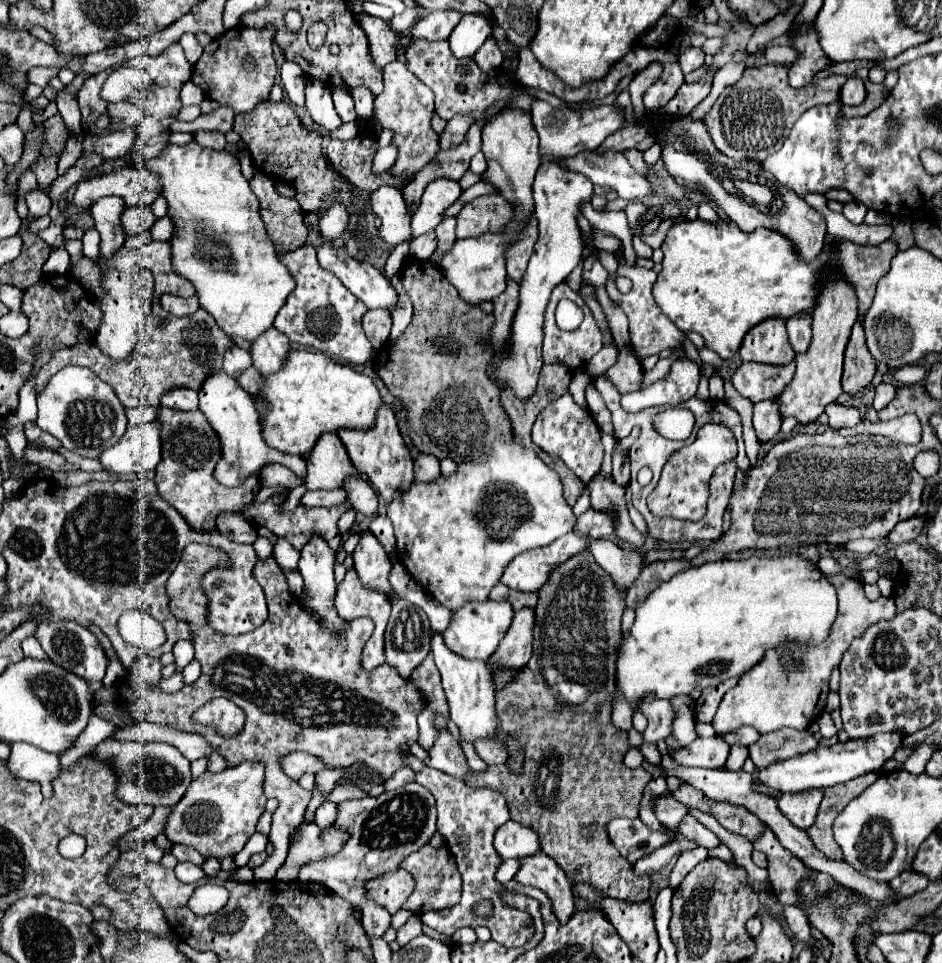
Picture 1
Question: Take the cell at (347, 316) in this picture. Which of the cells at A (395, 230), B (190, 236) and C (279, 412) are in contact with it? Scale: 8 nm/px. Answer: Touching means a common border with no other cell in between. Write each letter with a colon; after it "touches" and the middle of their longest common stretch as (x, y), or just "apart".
A: apart
B: touches (291, 291)
C: touches (324, 354)

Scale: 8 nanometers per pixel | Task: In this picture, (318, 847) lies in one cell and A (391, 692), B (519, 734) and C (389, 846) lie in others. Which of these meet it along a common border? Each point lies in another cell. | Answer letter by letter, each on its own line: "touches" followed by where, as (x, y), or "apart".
A: touches (283, 863)
B: apart
C: touches (328, 854)

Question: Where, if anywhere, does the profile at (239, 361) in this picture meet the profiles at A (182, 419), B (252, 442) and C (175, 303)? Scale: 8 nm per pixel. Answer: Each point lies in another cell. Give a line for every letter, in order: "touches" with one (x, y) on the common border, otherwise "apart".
A: apart
B: touches (227, 373)
C: apart

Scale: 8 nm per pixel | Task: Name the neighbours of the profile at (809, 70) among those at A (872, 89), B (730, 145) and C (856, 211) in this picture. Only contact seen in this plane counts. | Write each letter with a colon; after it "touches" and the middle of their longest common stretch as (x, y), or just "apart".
A: apart
B: touches (791, 85)
C: apart

